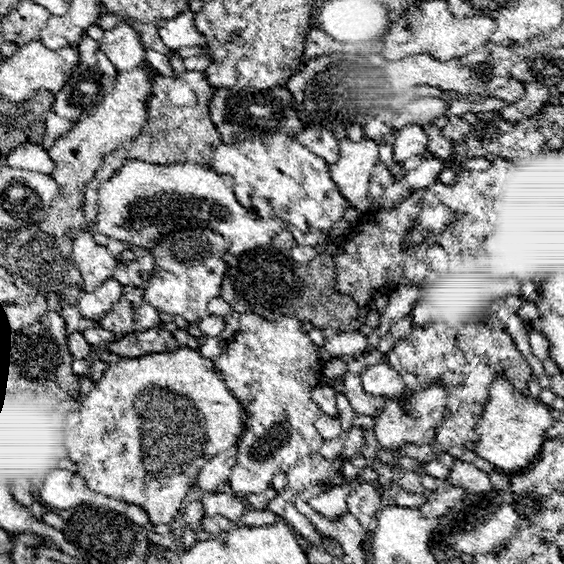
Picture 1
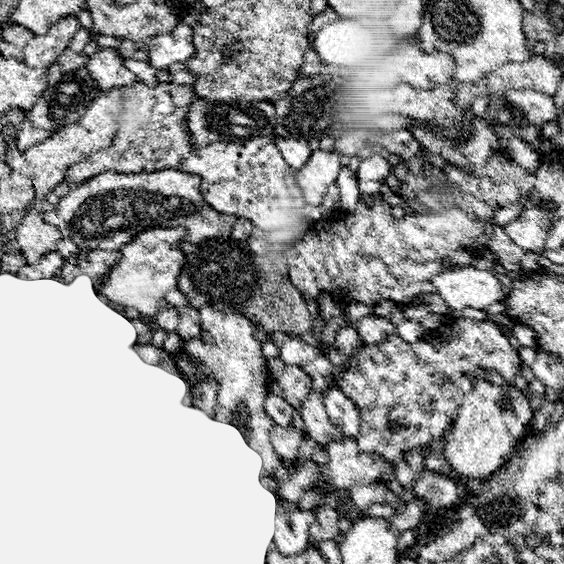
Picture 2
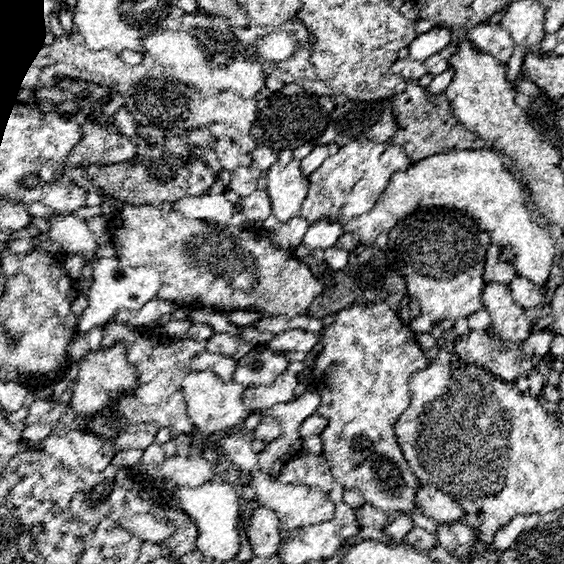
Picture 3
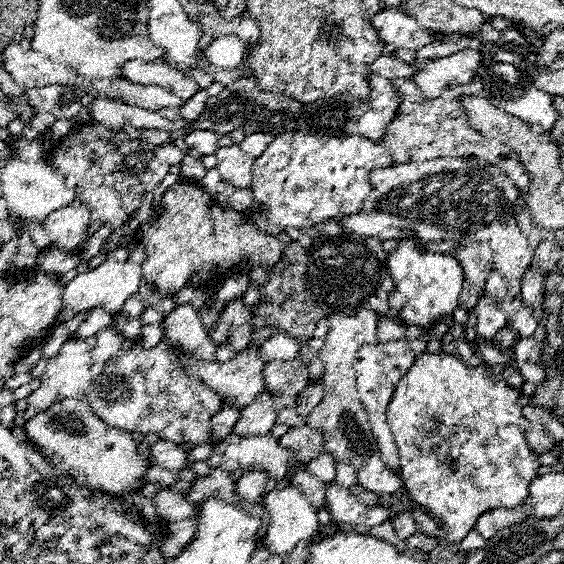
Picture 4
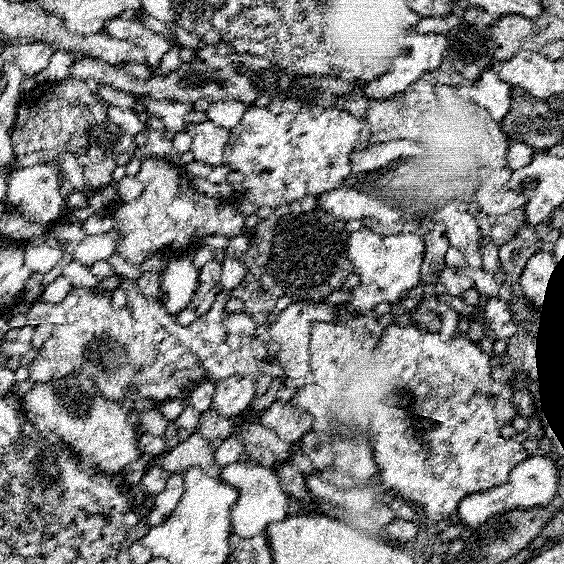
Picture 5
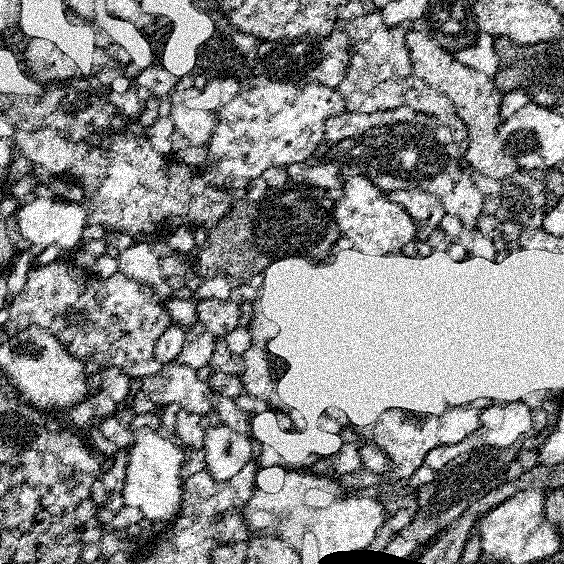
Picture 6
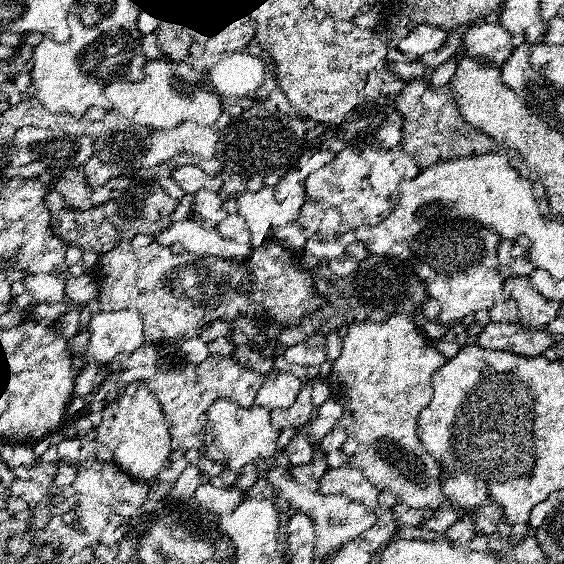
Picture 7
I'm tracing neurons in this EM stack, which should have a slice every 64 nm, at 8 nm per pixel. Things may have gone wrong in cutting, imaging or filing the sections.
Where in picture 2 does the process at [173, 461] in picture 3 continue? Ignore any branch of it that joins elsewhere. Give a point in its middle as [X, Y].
[412, 514]

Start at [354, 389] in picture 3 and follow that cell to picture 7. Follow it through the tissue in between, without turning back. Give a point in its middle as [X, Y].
[384, 378]

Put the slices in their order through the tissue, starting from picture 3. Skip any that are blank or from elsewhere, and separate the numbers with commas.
3, 7, 1, 2, 6, 4, 5

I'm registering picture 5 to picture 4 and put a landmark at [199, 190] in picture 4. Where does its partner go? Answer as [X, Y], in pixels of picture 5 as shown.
[170, 169]

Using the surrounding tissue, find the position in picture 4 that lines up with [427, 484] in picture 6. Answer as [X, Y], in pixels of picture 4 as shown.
[477, 549]

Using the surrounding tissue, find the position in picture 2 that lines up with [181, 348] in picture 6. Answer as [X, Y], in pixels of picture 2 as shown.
[334, 427]

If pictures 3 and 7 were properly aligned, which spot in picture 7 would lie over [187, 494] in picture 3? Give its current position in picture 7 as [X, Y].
[223, 518]

